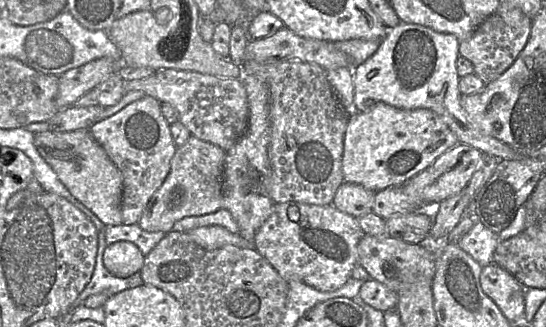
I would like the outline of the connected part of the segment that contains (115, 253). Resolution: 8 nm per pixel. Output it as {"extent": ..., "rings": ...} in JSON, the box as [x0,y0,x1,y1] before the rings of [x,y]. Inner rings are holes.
{"extent":[103,241,144,278],"rings":[[[118,241],[107,246],[103,262],[105,268],[112,275],[126,278],[140,272],[144,264],[144,258],[135,244],[128,241]]]}

